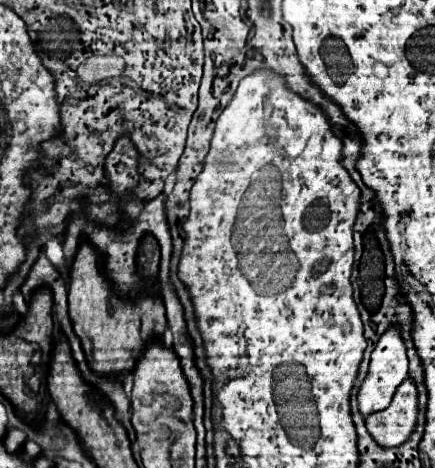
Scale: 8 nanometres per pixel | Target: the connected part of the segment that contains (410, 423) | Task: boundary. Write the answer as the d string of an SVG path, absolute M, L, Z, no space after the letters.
M406 379L396 391L392 405L384 409L384 413L368 417L366 429L380 447L398 447L410 437L412 427L416 425L416 401L416 387L410 379Z

